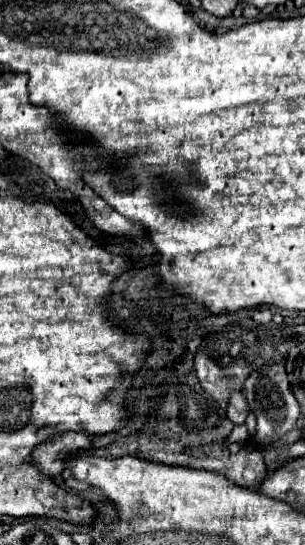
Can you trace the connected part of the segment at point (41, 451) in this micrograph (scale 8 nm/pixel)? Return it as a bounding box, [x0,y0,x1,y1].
[34,432,92,476]

